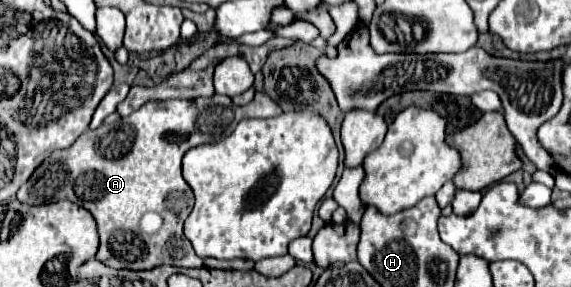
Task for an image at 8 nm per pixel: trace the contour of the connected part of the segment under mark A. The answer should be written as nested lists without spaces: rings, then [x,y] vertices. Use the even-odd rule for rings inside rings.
[[[148,101],[132,115],[82,133],[68,149],[54,151],[18,189],[16,197],[26,205],[66,199],[88,209],[100,237],[96,259],[112,269],[144,271],[160,265],[204,267],[204,263],[216,269],[252,269],[254,263],[248,259],[202,261],[182,233],[184,219],[194,205],[192,189],[182,179],[182,155],[192,147],[210,143],[210,137],[200,131],[198,121],[200,109],[196,101]],[[144,211],[158,211],[162,215],[164,225],[158,233],[140,235],[138,217]]]

